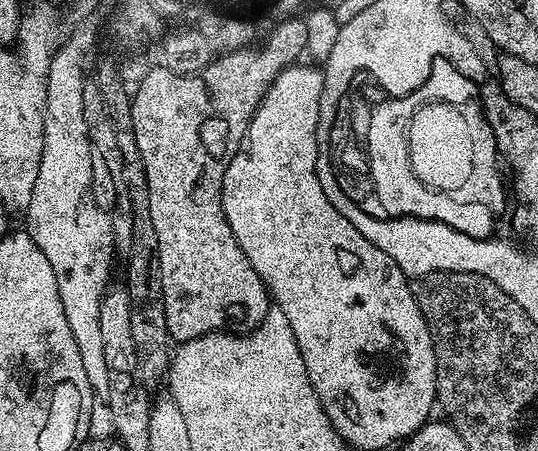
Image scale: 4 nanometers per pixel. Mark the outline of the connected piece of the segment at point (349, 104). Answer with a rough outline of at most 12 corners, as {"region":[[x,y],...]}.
{"region":[[356,68],[327,131],[330,178],[362,218],[386,214],[355,109],[373,114],[380,76]]}

